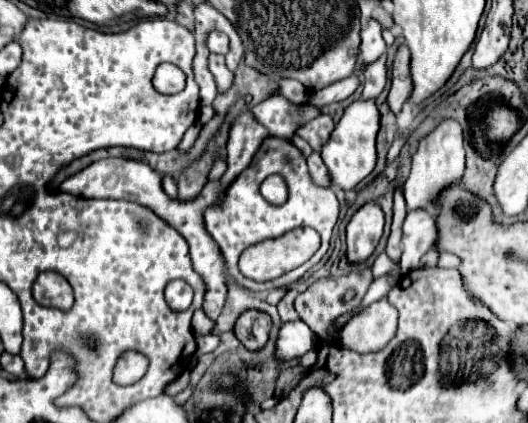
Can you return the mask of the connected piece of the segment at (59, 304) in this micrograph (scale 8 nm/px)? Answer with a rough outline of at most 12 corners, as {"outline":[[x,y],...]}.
{"outline":[[54,271],[38,275],[32,295],[40,305],[68,311],[70,283]]}

